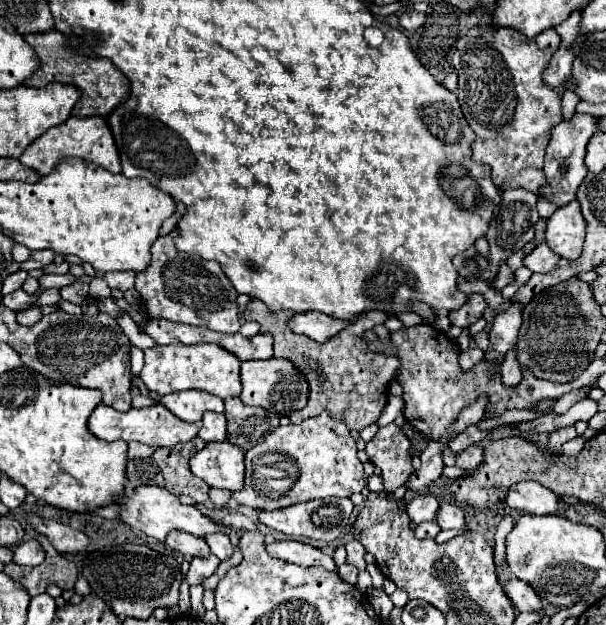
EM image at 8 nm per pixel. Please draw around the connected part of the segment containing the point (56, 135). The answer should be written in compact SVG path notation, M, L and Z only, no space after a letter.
M68 117L64 123L50 127L44 135L34 139L20 155L20 163L34 169L38 175L48 175L54 165L66 157L80 157L104 167L110 173L120 173L118 151L114 149L114 137L110 135L104 117Z

